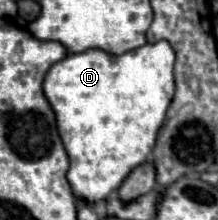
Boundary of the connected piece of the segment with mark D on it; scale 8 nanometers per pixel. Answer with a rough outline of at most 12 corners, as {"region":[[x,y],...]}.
{"region":[[167,41],[67,55],[43,81],[79,199],[155,147]]}

